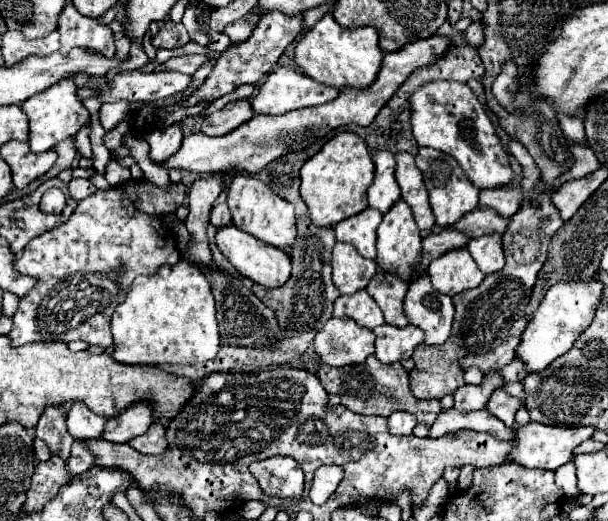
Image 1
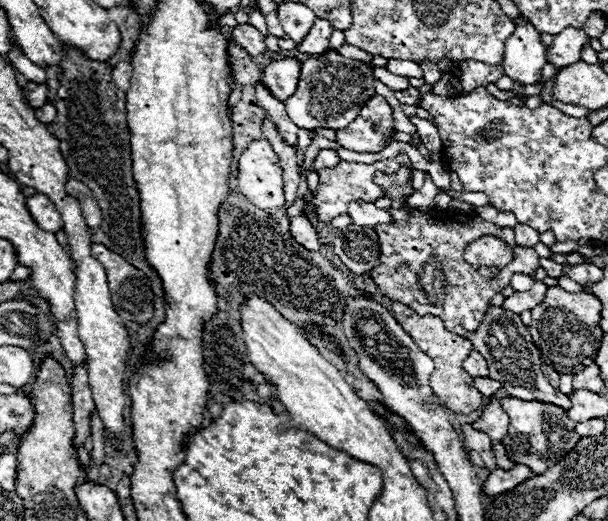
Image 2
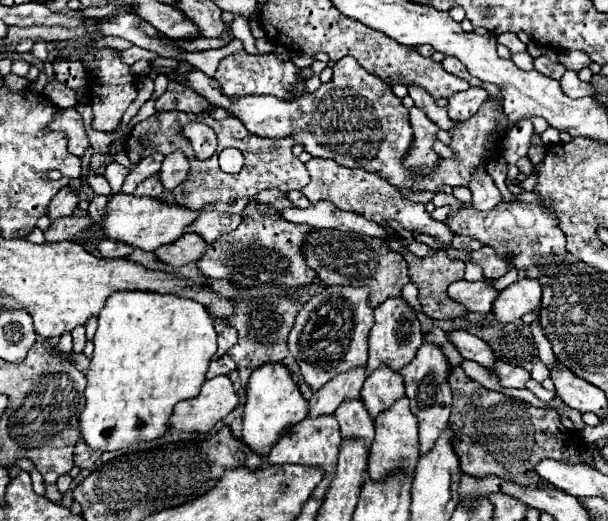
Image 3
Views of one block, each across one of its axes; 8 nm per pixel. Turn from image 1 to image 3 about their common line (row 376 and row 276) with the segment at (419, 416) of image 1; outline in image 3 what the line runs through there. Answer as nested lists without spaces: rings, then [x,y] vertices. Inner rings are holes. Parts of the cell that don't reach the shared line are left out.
[[[314,230],[308,234],[304,244],[306,264],[316,270],[318,278],[326,286],[368,286],[368,304],[376,308],[380,302],[388,298],[398,298],[402,294],[404,284],[408,284],[408,266],[400,252],[388,250],[384,240],[368,240],[368,236],[360,236],[356,232],[328,232]]]

